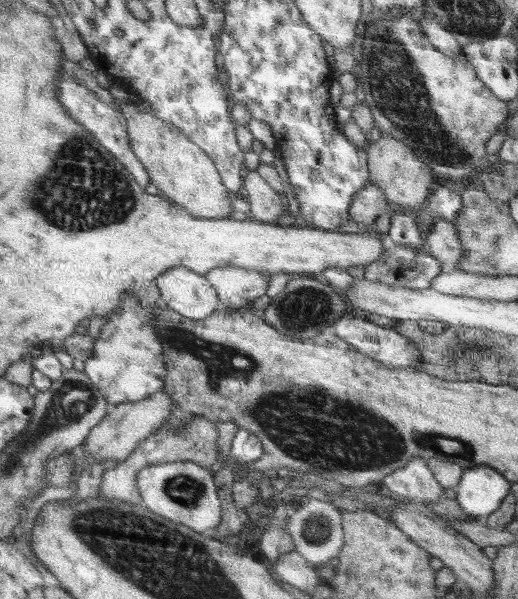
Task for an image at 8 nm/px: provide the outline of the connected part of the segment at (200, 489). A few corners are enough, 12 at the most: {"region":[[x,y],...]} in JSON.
{"region":[[191,461],[147,467],[140,504],[193,531],[221,521],[211,473]]}

